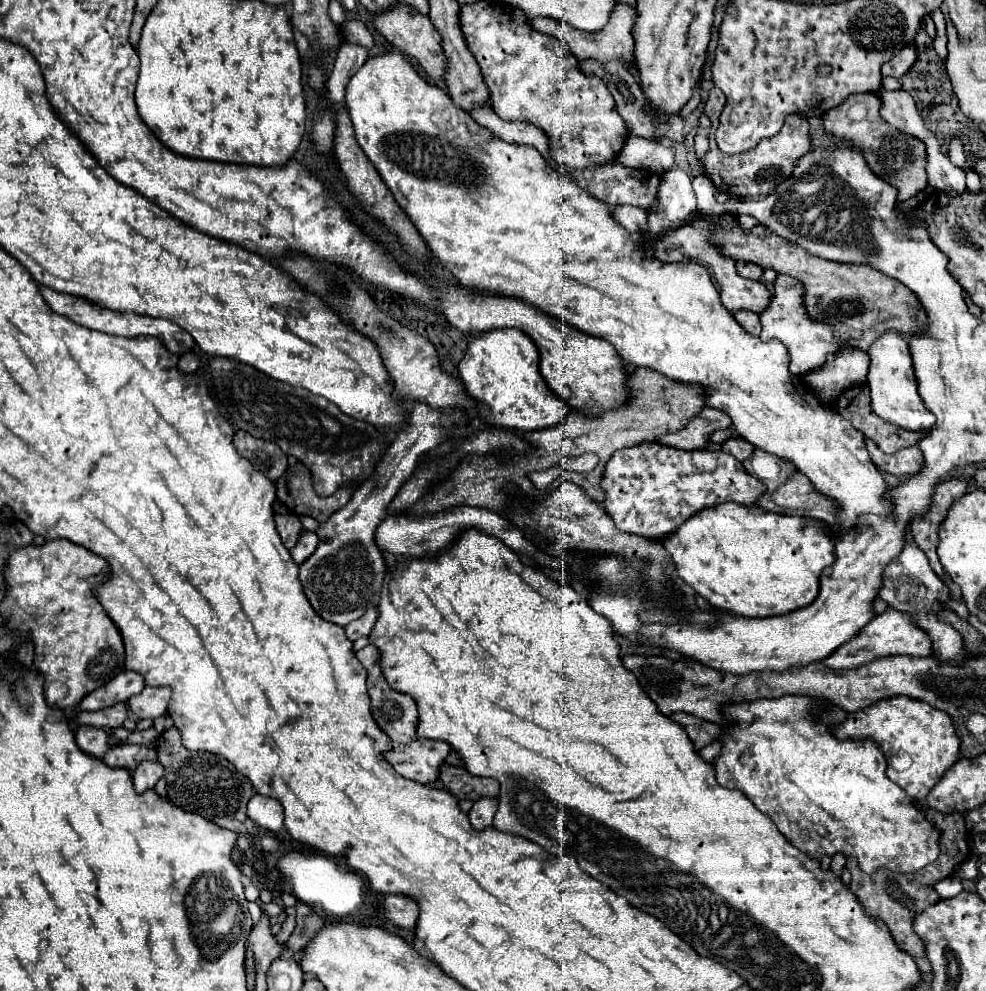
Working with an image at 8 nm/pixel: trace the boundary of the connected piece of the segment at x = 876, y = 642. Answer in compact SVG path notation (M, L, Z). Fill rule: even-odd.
M887 608L883 614L875 616L857 638L853 638L851 642L839 646L837 652L835 652L835 656L825 658L823 664L833 668L833 670L847 670L847 668L853 668L853 666L863 666L865 662L871 662L873 658L881 658L885 654L931 656L933 644L931 644L931 638L927 636L927 632L913 622L911 614ZM837 652L839 652L839 656L837 656ZM861 656L865 656L865 658L861 658Z

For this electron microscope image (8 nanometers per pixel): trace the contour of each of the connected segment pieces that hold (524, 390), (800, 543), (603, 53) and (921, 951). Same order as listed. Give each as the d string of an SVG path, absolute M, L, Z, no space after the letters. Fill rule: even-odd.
M497 328L477 336L459 362L459 376L465 382L467 394L479 402L481 418L495 426L533 432L557 424L571 410L547 388L539 374L539 350L517 328Z
M725 502L695 514L661 544L673 558L677 576L689 584L697 596L719 610L727 610L729 614L745 618L781 616L791 610L805 608L817 596L817 582L823 568L835 562L833 538L827 524L799 516L765 512L759 506L737 506L735 502Z
M617 2L613 14L611 14L611 20L609 20L609 26L605 26L605 30L597 32L597 34L585 34L583 30L573 30L571 26L565 26L561 22L553 22L551 18L533 18L531 20L531 26L535 30L539 30L541 34L549 34L549 36L555 36L557 40L565 42L565 46L569 46L569 50L573 52L573 56L581 62L581 60L597 60L597 62L611 62L611 60L619 60L619 62L625 62L633 74L637 74L635 70L635 38L633 38L633 26L635 26L635 18L637 18L637 12L635 8L627 6L627 4L621 4Z
M847 858L845 868L851 872L851 886L849 888L857 896L857 900L865 908L865 912L871 918L879 918L879 920L885 922L885 926L889 928L897 946L913 956L913 960L917 962L921 972L931 972L931 962L927 960L925 944L915 934L911 924L913 924L913 918L917 914L921 914L925 908L933 906L933 902L939 900L939 896L929 888L931 884L939 882L937 880L937 860L933 864L929 864L927 868L915 872L915 874L897 874L897 872L891 872L891 870L877 870L875 874L865 874L863 870L857 868L855 858Z

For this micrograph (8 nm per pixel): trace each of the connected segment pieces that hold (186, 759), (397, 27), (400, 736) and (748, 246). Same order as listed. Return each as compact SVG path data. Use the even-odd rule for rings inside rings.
M171 728L157 738L155 750L157 762L165 768L163 778L167 780L167 798L171 804L183 808L185 812L201 814L207 820L215 816L233 816L237 810L245 808L253 796L251 782L241 772L237 772L231 762L209 752L191 752L181 746L177 728Z
M397 6L397 10L389 10L389 14L377 14L377 18L373 18L375 28L387 38L389 44L393 44L397 50L401 50L407 56L413 56L419 60L419 64L423 66L423 70L433 78L433 80L443 80L445 72L447 72L447 58L443 54L443 38L437 32L437 28L433 26L429 16L423 14L413 14L413 10L409 10L409 6Z
M367 644L363 650L357 652L357 660L365 666L369 678L367 678L367 684L369 684L369 698L371 702L375 702L373 706L373 718L377 722L377 726L393 740L393 752L387 752L387 760L389 764L405 778L409 780L415 780L419 784L431 784L439 778L439 768L441 764L445 762L447 754L451 752L451 746L449 742L443 742L443 740L425 740L425 738L419 738L415 732L417 732L417 722L419 722L419 712L417 712L417 704L411 696L403 694L403 692L397 692L393 690L383 672L381 672L381 664L379 664L379 650L373 646L373 644Z
M715 216L707 220L719 224L713 240L721 246L721 252L725 256L731 256L733 260L749 258L749 262L755 262L761 268L773 268L779 274L789 274L791 278L803 282L807 290L805 302L809 314L821 322L831 324L835 328L837 340L843 346L867 350L873 344L873 338L879 338L889 328L901 330L901 334L905 334L907 338L925 332L927 314L915 294L905 284L887 278L879 270L867 264L843 264L813 256L805 248L773 234L761 224L753 228L753 234L743 232L735 216Z

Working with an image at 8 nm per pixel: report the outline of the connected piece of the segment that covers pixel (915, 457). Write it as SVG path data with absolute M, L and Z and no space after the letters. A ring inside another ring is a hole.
M865 440L865 446L869 450L869 456L871 456L871 462L883 470L883 472L889 472L889 474L895 474L899 478L903 476L913 476L921 470L921 450L919 446L911 446L911 448L905 448L905 450L899 450L895 454L885 454L881 452L873 440Z

